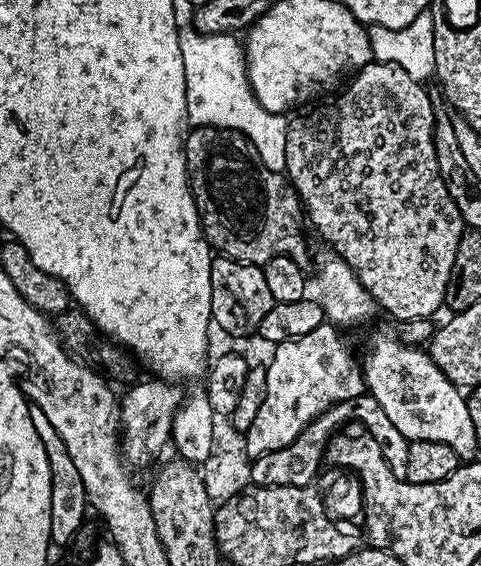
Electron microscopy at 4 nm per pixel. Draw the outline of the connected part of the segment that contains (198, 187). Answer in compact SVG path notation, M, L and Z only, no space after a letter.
M198 126L187 131L184 155L204 239L217 255L261 268L274 256L293 258L302 267L309 265L310 250L308 254L304 239L306 218L300 198L281 171L262 164L253 146L241 141L233 131Z

